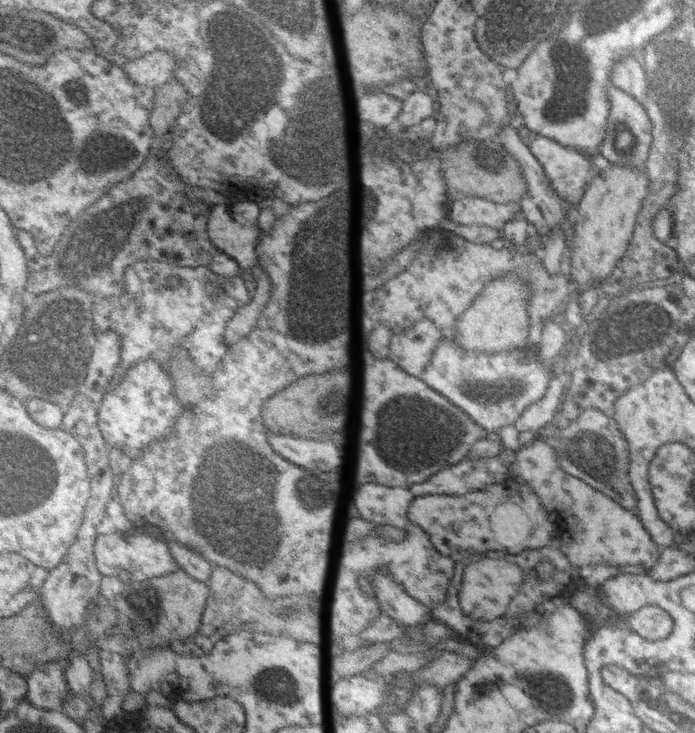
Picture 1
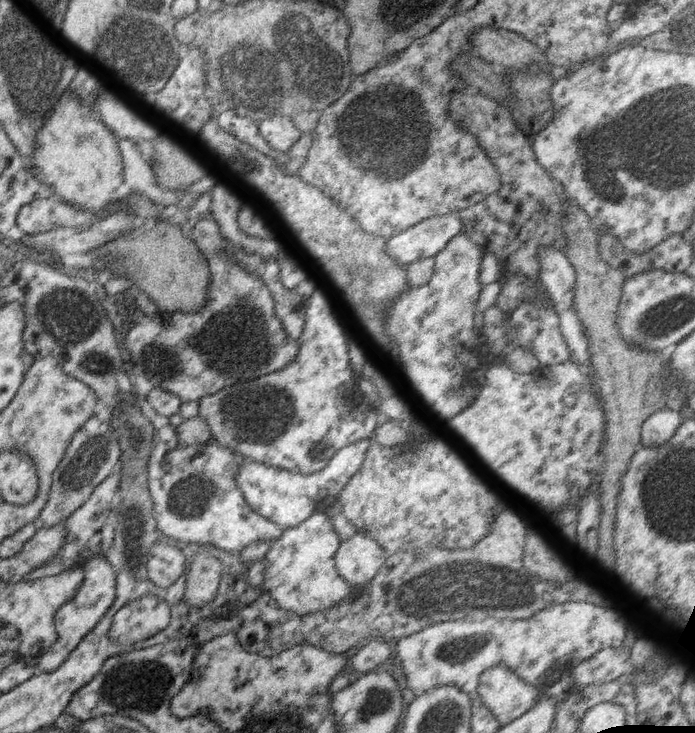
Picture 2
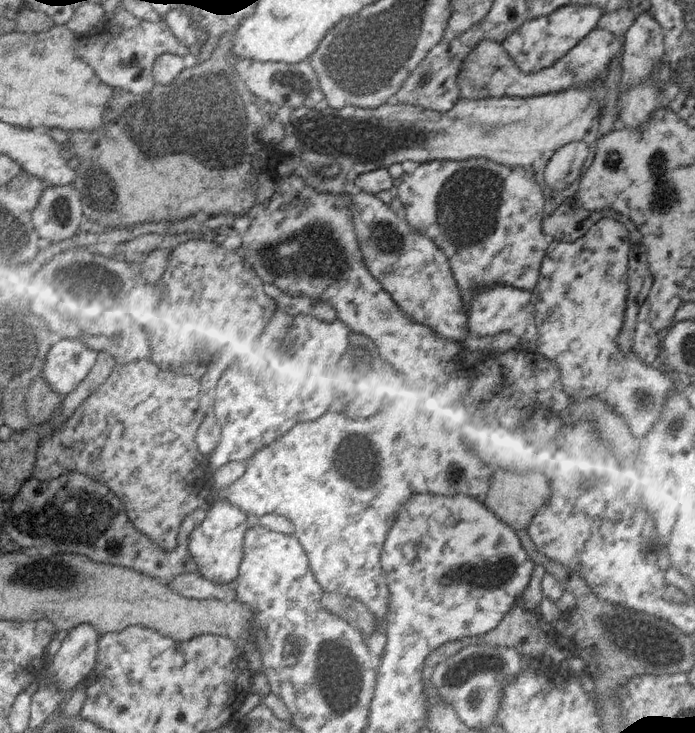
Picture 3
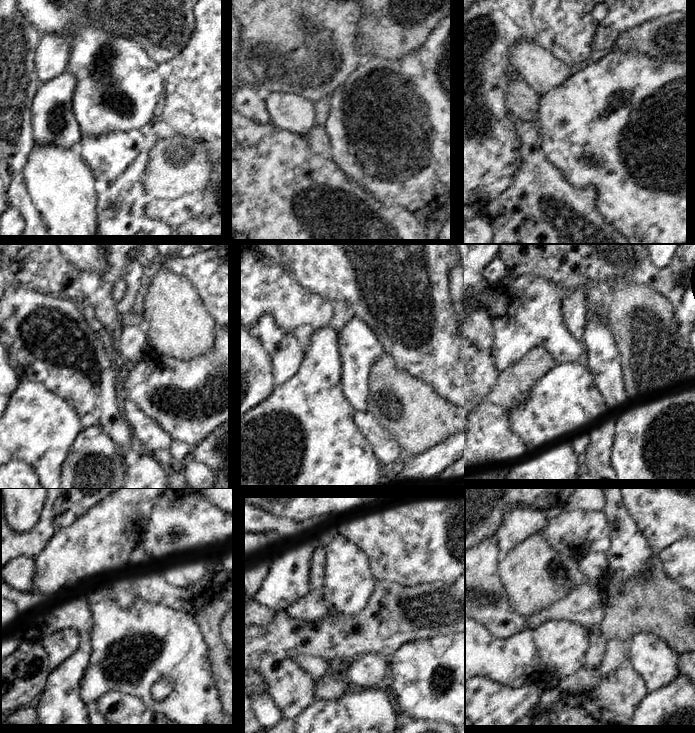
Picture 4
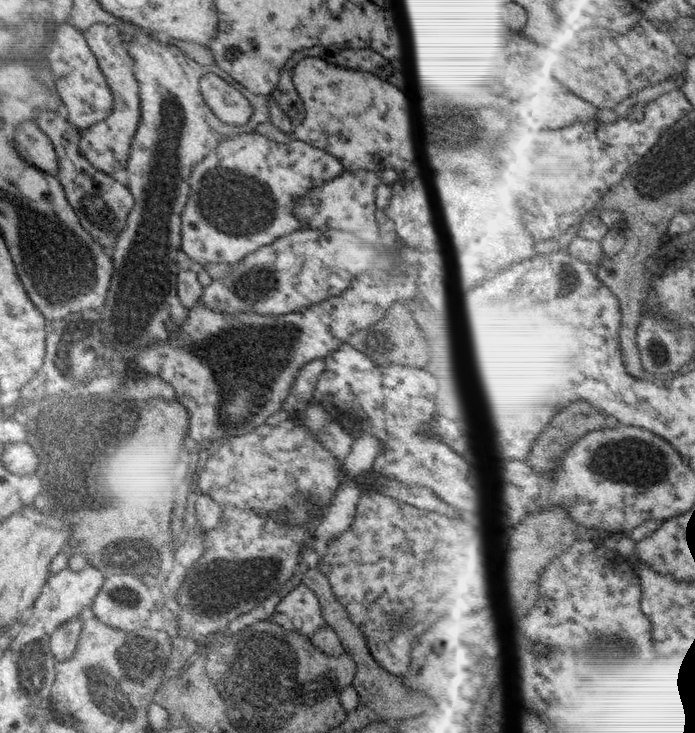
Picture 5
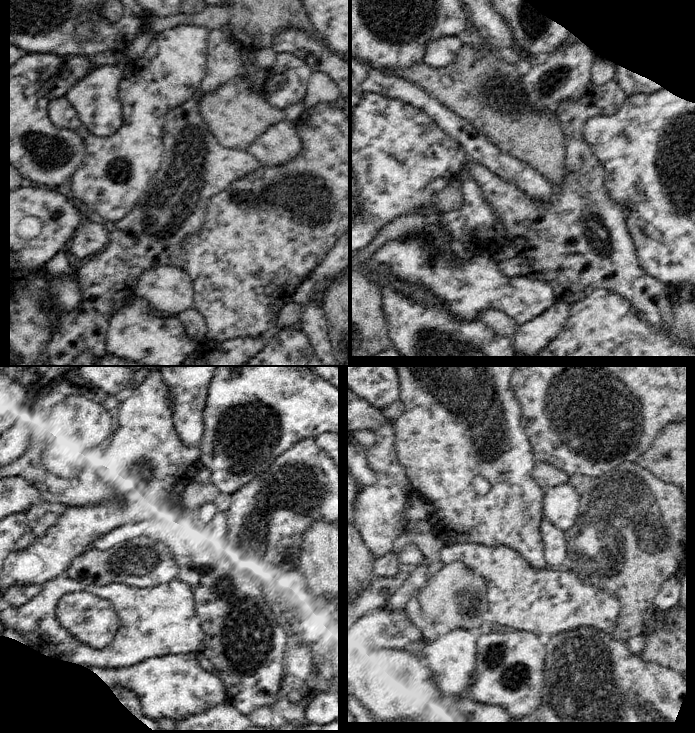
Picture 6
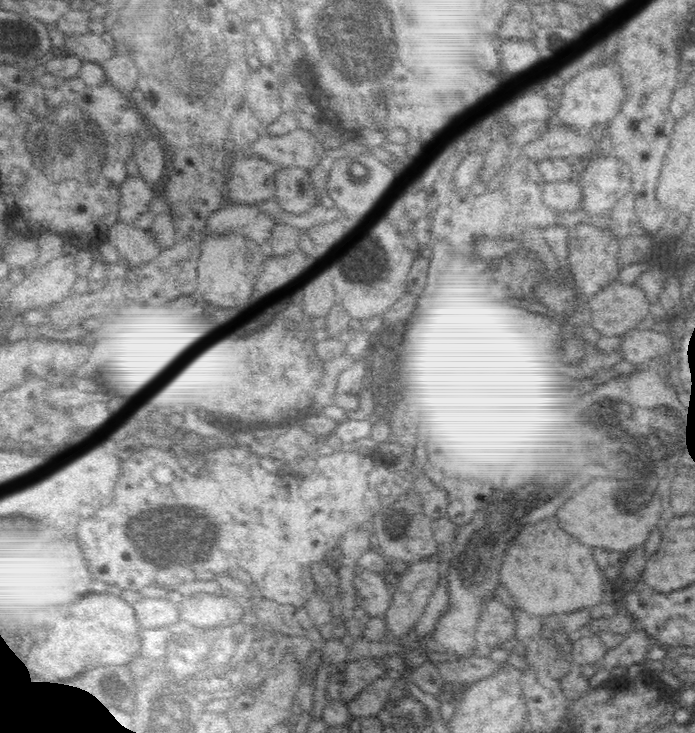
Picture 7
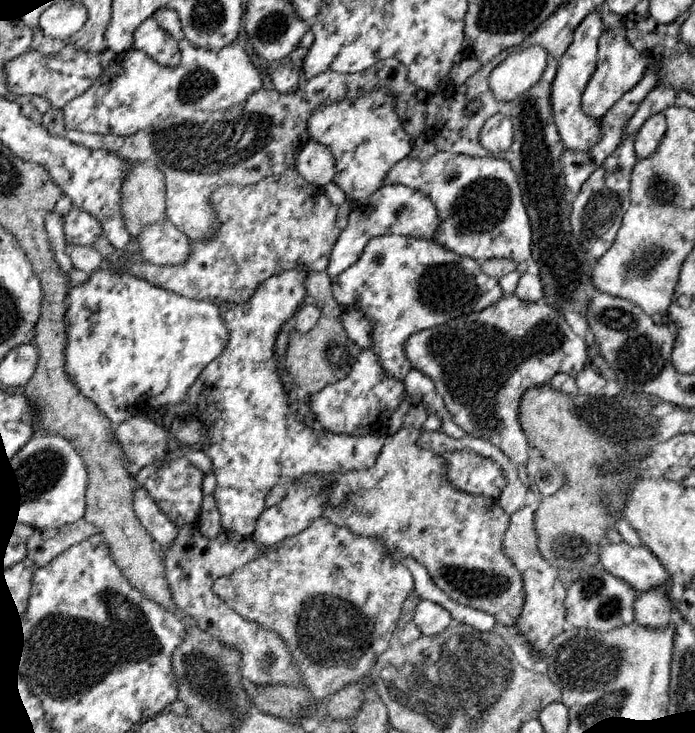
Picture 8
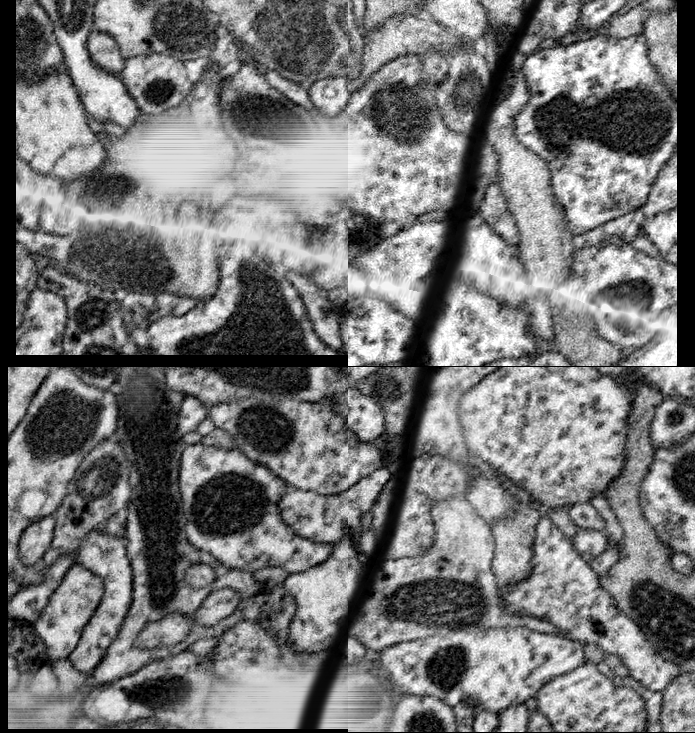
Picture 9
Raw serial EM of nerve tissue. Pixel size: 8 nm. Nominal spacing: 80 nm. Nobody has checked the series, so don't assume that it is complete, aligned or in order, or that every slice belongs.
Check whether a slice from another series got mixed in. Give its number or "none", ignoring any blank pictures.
7

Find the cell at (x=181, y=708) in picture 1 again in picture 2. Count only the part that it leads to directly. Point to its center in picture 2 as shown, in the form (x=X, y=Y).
(x=511, y=700)

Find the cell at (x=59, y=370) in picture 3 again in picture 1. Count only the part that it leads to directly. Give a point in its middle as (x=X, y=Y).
(x=376, y=108)

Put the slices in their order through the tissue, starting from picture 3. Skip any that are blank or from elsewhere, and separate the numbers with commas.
3, 5, 9, 8, 2, 6, 4, 1

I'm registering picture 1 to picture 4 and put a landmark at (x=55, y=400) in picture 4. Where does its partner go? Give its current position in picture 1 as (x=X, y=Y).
(x=633, y=389)

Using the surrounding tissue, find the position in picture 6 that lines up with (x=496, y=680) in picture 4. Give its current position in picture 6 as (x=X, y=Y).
(x=122, y=103)

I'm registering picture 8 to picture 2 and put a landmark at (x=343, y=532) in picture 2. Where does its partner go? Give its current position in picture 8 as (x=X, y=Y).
(x=337, y=185)

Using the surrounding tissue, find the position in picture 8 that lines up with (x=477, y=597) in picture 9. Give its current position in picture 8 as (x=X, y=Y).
(x=175, y=157)

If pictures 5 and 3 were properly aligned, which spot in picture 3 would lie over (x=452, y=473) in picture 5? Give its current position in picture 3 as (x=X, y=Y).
(x=233, y=451)

